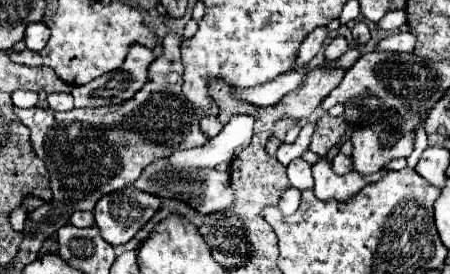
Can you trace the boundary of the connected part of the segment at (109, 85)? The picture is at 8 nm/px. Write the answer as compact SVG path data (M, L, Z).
M131 45L121 69L111 71L87 85L71 87L75 107L101 107L119 105L131 99L147 81L147 67L155 59L151 49L143 45Z

